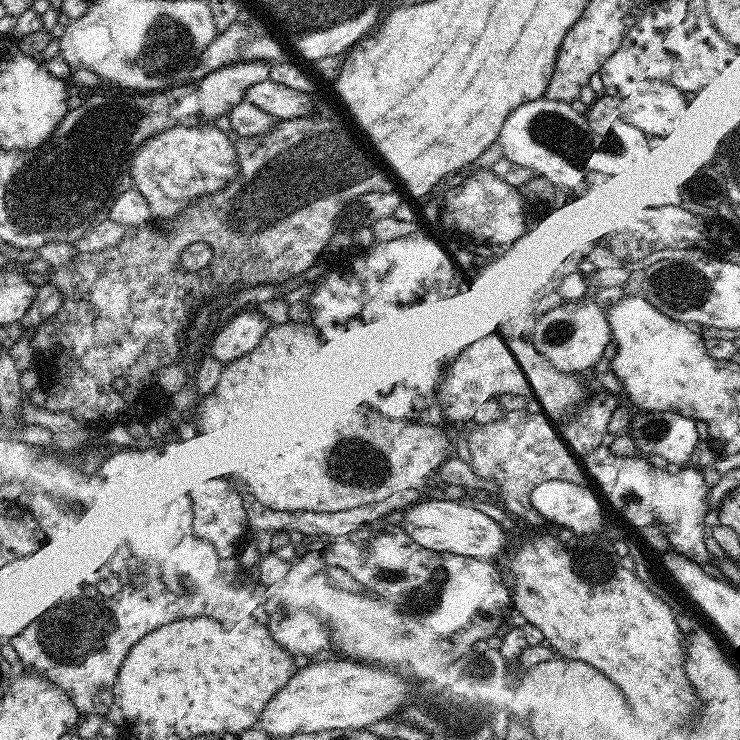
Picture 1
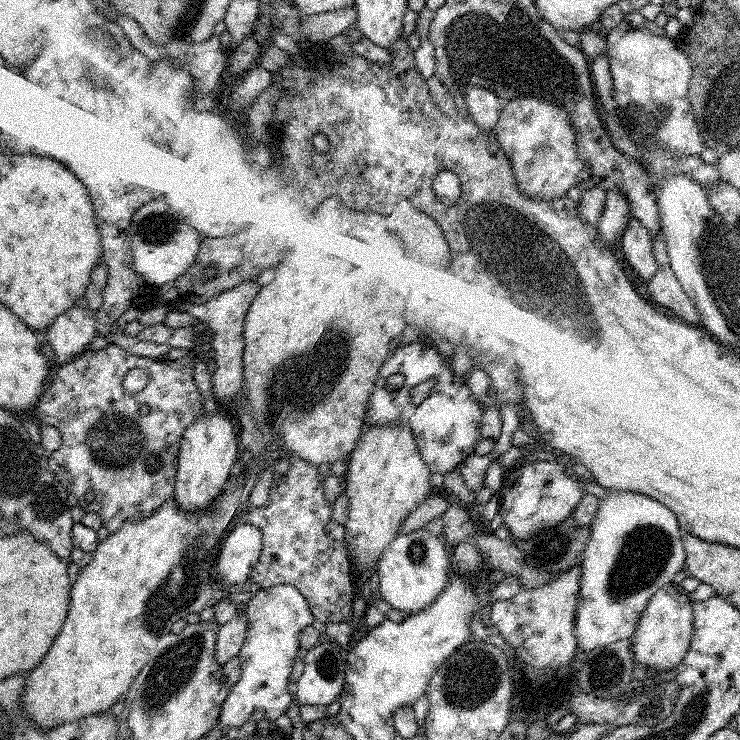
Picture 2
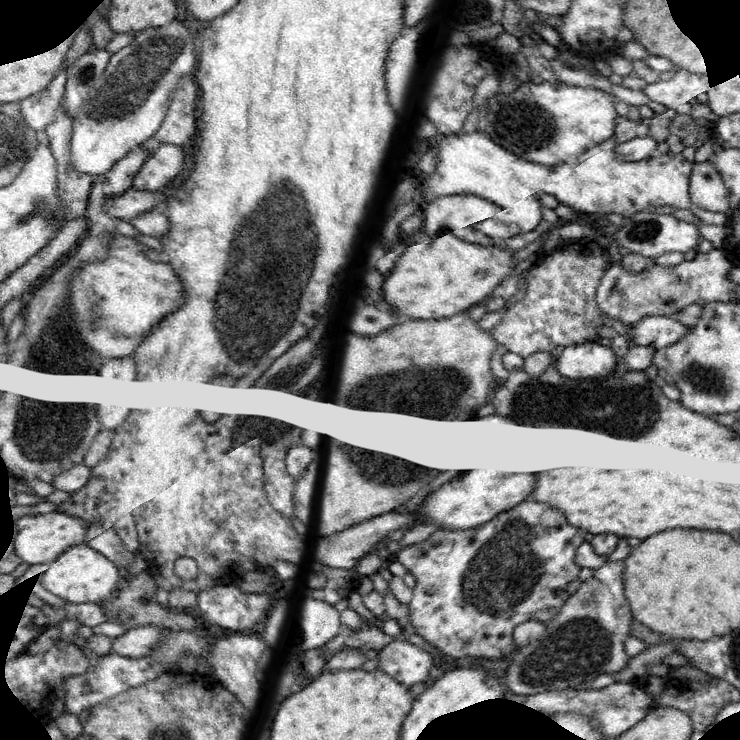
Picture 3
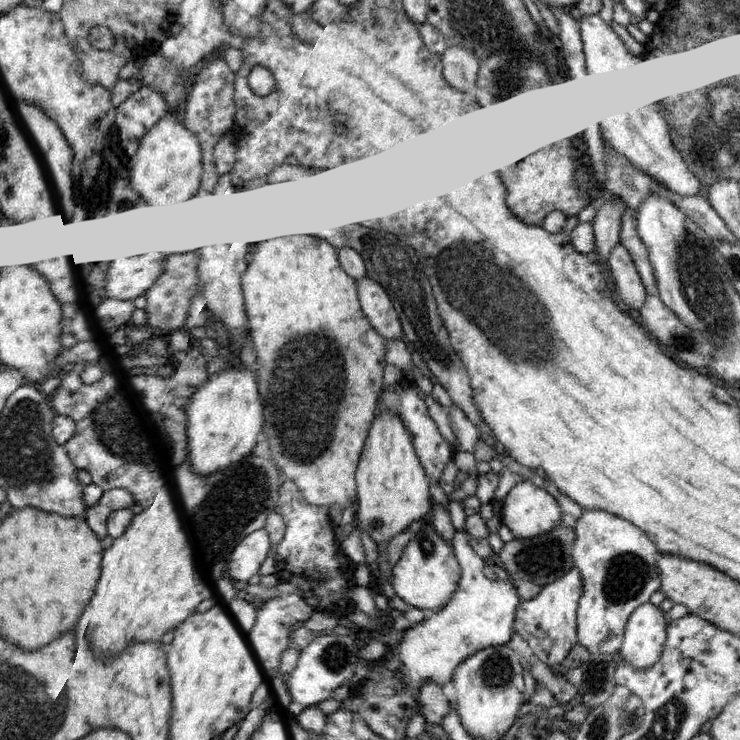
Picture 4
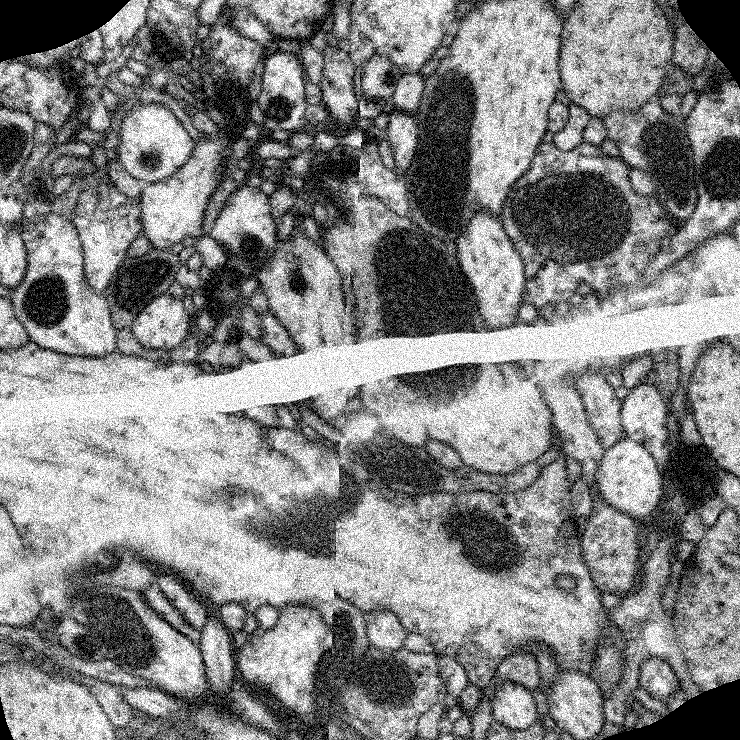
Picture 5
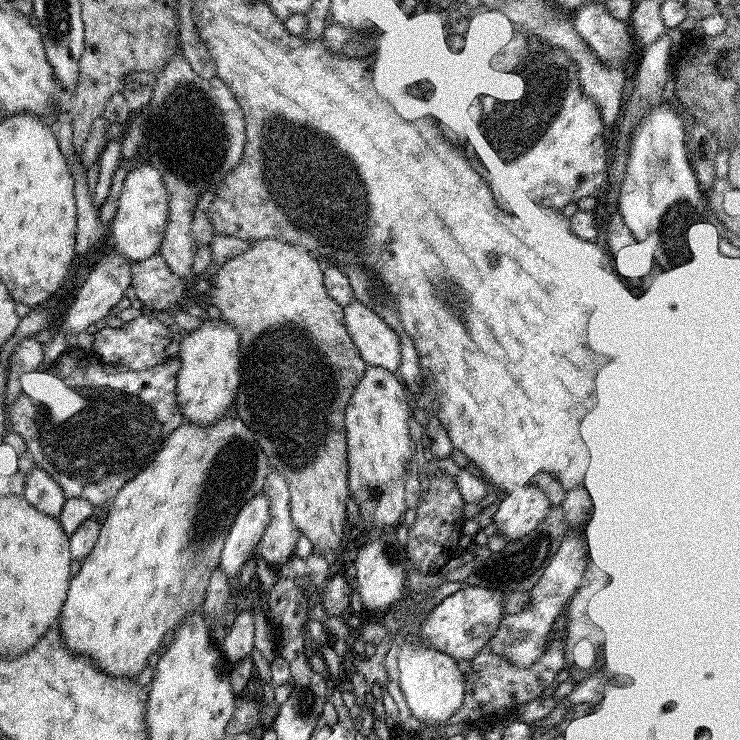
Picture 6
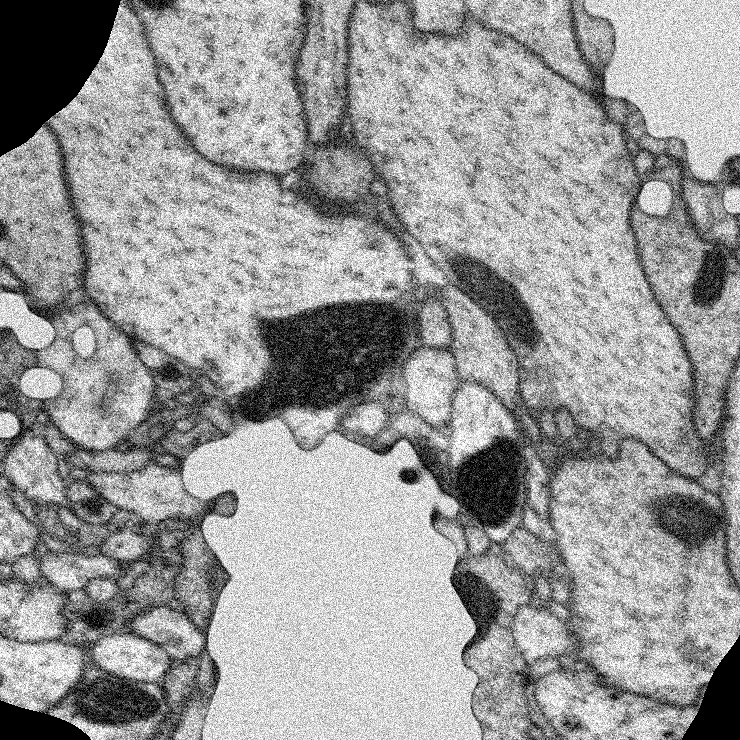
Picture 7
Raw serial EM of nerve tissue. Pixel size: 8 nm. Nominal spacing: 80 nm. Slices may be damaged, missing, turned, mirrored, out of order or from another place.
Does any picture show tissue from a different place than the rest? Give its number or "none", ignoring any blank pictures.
7

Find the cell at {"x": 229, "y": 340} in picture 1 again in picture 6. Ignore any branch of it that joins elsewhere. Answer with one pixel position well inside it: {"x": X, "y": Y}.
{"x": 377, "y": 344}

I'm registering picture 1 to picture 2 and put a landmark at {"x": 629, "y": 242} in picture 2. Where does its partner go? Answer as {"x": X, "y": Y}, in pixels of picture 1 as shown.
{"x": 291, "y": 84}

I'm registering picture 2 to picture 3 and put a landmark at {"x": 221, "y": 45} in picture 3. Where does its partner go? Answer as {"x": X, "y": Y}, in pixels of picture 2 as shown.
{"x": 720, "y": 363}

